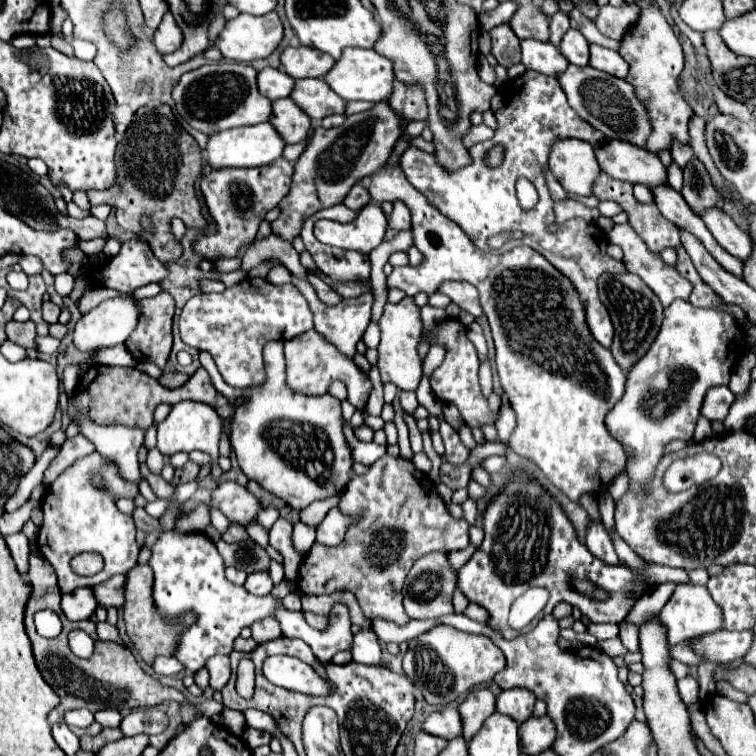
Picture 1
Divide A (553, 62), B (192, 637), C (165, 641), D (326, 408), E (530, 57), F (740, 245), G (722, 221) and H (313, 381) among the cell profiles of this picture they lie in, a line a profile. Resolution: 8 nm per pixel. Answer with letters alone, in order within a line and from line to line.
A E
B
C
D
F G
H

